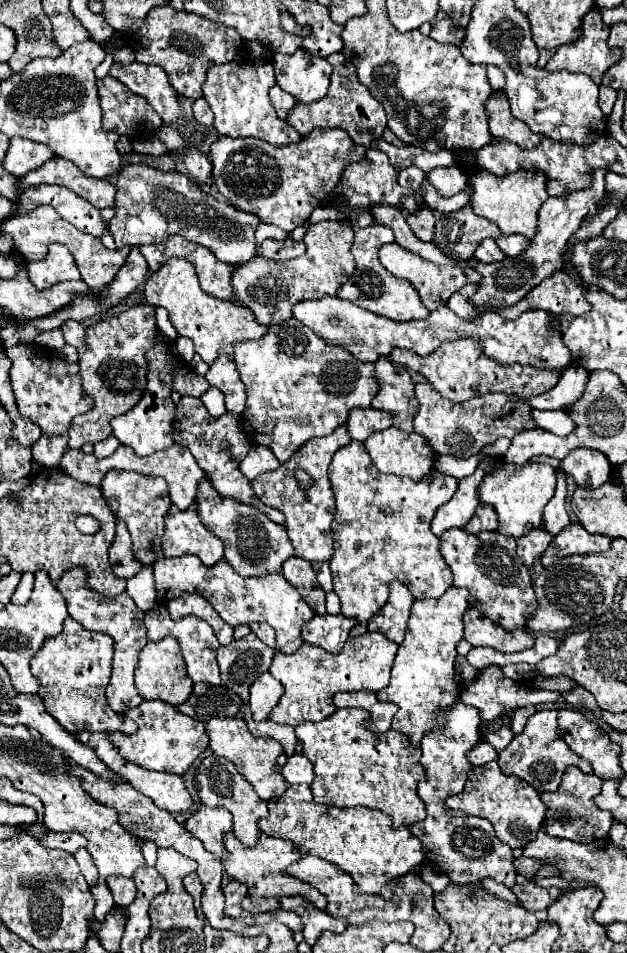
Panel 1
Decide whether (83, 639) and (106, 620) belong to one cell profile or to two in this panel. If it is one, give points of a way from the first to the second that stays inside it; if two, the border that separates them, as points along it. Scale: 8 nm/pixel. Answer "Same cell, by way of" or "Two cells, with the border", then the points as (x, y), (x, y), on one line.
Two cells, with the border (69, 617), (79, 622), (83, 628), (95, 632), (104, 632), (112, 636), (112, 639), (115, 641), (111, 677), (106, 689)

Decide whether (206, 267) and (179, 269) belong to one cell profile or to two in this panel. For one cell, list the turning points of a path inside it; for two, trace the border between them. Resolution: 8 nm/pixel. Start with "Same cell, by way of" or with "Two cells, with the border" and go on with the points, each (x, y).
Two cells, with the border (153, 272), (162, 268), (167, 263), (167, 260), (171, 258), (184, 258), (195, 267), (201, 288), (209, 296), (214, 296), (221, 300), (233, 300)

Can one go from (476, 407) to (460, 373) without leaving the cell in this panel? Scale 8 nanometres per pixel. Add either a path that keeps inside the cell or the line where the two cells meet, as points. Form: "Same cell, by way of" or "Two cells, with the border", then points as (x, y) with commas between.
Two cells, with the border (427, 381), (432, 384), (432, 387), (441, 395), (441, 398), (453, 404), (462, 403), (462, 401), (490, 393), (510, 395)

